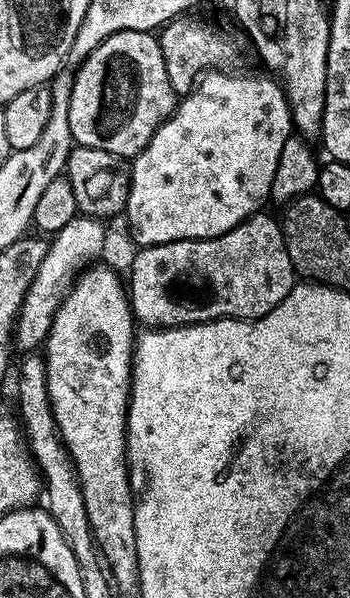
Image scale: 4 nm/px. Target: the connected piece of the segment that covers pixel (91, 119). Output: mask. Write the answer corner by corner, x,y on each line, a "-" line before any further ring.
148,31
112,33
90,56
77,64
68,109
68,125
75,144
104,149
104,153
133,160
152,141
152,133
176,106
172,81
164,69
164,53

